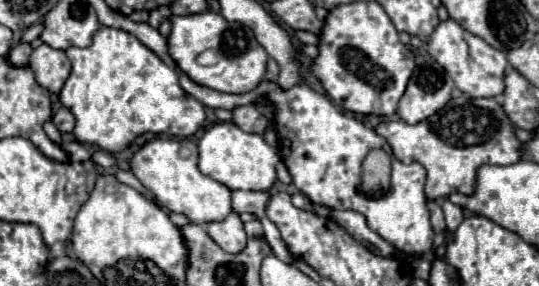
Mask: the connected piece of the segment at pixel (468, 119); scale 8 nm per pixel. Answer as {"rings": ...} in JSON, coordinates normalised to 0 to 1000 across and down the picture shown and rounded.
{"rings":[[[846,336],[805,406],[761,441],[746,420],[716,420],[698,441],[698,469],[712,476],[727,538],[757,573],[779,566],[794,601],[790,685],[798,699],[831,692],[839,671],[876,678],[883,594],[894,573],[954,573],[968,552],[968,497],[954,476],[954,434],[931,399],[928,350]]]}

